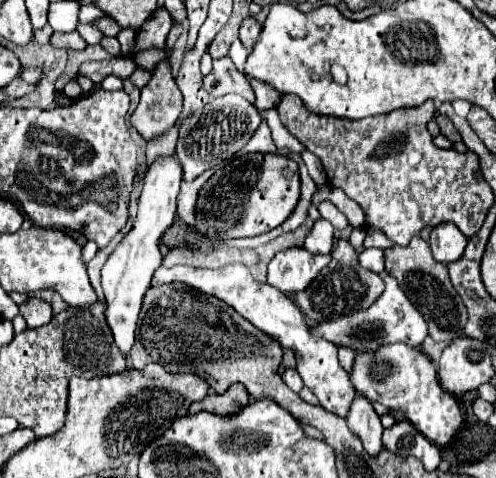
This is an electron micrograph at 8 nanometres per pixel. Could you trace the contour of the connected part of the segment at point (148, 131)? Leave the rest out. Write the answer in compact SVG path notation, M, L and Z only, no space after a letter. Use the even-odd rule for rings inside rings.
M161 60L145 88L141 88L141 102L131 116L133 128L149 142L175 126L181 116L183 96L171 74L169 60Z

